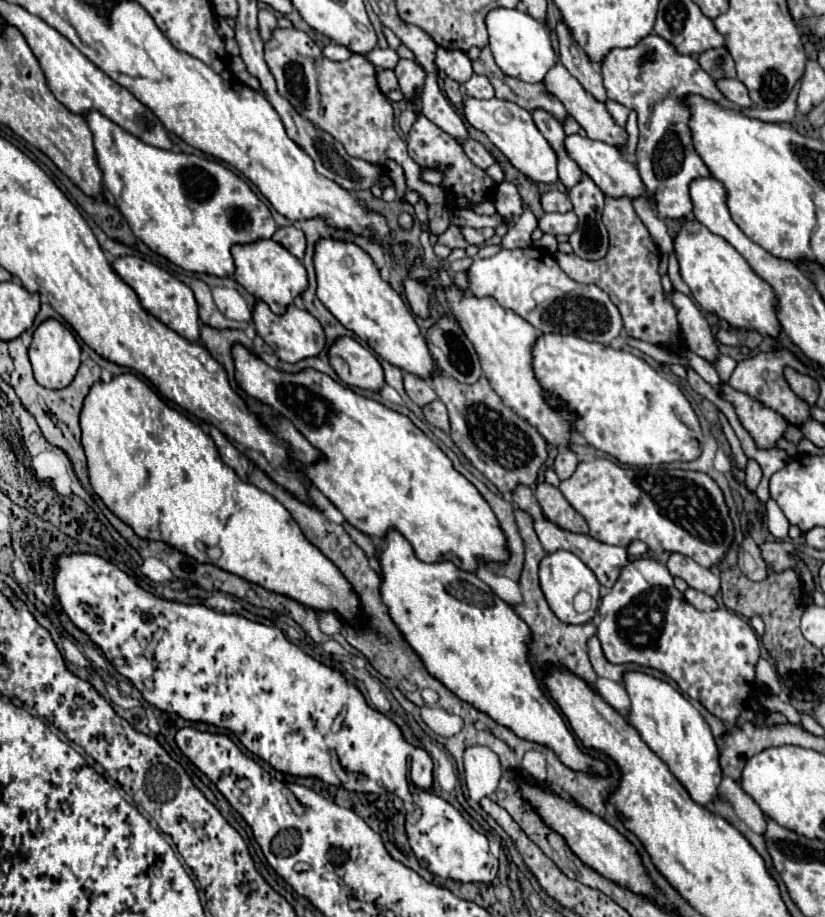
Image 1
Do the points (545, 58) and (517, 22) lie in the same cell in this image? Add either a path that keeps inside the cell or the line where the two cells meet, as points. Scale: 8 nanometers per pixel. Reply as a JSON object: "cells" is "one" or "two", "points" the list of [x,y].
{"cells":"one","points":[[532,40]]}

